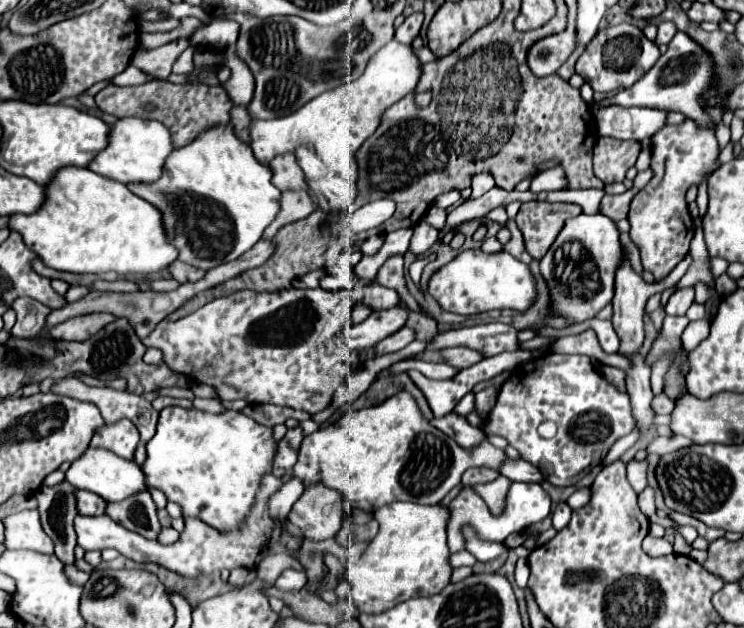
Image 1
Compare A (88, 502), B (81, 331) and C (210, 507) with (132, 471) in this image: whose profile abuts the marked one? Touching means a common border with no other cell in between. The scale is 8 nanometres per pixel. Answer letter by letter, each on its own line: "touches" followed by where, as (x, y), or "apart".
A: touches (95, 493)
B: apart
C: touches (144, 477)

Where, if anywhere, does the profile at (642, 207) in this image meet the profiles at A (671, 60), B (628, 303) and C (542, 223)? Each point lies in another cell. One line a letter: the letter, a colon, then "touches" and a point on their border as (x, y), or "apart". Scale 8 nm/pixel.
A: touches (705, 126)
B: touches (673, 268)
C: apart

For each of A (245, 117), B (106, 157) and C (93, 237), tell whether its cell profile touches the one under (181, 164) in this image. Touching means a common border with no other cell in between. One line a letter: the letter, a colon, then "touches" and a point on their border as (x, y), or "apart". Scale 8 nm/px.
A: touches (238, 137)
B: touches (161, 174)
C: touches (162, 218)

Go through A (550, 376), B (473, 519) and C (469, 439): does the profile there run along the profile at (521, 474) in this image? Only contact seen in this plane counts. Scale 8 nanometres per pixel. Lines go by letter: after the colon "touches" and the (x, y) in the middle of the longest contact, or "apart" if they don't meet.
A: touches (534, 466)
B: touches (526, 482)
C: apart

